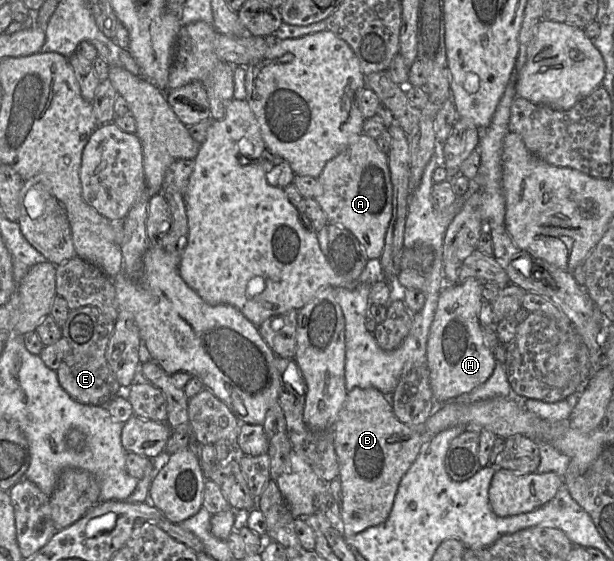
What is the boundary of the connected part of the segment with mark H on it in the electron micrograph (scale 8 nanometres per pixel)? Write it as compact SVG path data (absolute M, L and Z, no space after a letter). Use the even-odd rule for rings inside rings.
M477 279L459 284L446 284L438 299L427 340L427 360L430 385L437 404L450 402L484 384L497 365L494 352L483 341L479 314L483 303L483 285Z

